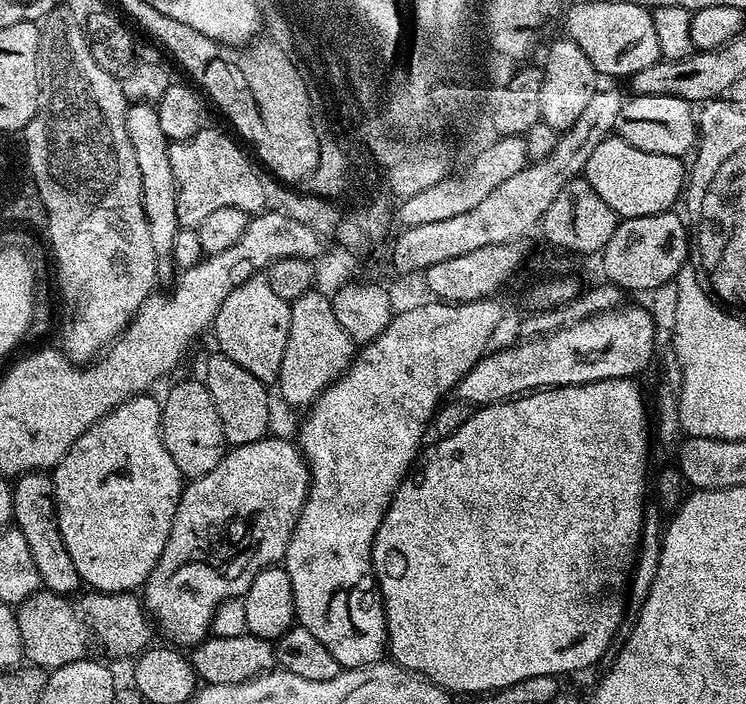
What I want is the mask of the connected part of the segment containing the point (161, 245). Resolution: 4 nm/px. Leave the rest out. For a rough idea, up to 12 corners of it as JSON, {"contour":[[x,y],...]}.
{"contour":[[129,103],[126,130],[142,174],[157,257],[178,222],[169,138],[151,103]]}

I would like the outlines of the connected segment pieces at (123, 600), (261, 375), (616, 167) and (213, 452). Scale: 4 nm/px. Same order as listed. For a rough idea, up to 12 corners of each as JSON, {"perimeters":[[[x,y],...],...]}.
{"perimeters":[[[41,590],[15,609],[24,660],[135,658],[154,624],[136,592]],[[260,274],[230,290],[215,347],[271,385],[291,303]],[[599,140],[583,179],[620,218],[667,212],[686,188],[675,156]],[[203,379],[163,397],[160,433],[189,481],[222,462],[229,442]]]}

